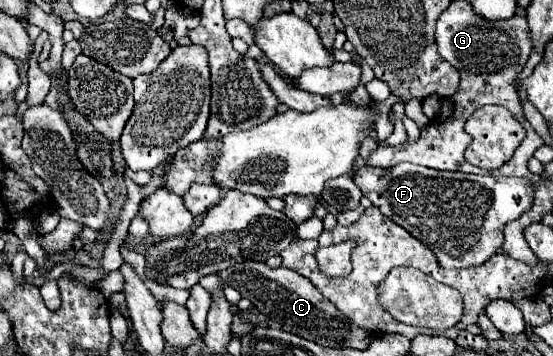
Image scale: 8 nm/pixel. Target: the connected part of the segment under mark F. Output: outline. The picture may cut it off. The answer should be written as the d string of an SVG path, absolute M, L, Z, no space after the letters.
M409 162L389 170L361 166L353 180L387 218L425 242L441 268L473 268L487 262L503 244L505 224L517 220L533 200L533 182L527 178L441 172Z

